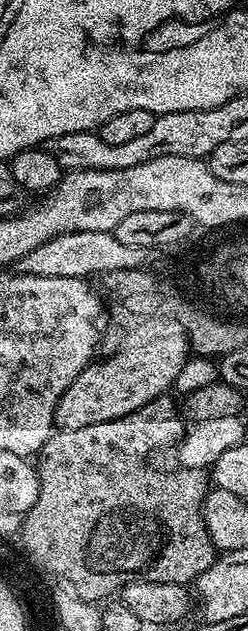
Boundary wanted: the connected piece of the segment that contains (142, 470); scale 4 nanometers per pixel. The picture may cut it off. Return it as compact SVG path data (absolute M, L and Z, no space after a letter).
M172 395L158 396L156 400L147 402L139 410L127 414L123 418L115 418L111 422L99 422L91 426L83 426L79 430L57 430L49 437L49 441L41 447L39 459L35 467L38 474L39 494L35 504L29 512L23 516L23 523L19 531L20 543L27 543L28 547L36 553L42 568L51 570L51 574L60 574L73 580L81 596L112 597L120 593L131 582L147 582L148 584L180 584L182 586L192 585L203 573L213 565L215 549L211 538L205 529L205 519L201 513L201 507L205 505L205 493L210 491L211 484L204 471L196 468L181 468L170 476L164 476L157 468L152 468L145 459L149 452L156 448L172 449L180 441L187 431L187 424L177 417L177 408L173 405Z

